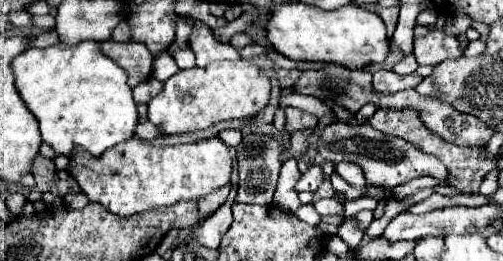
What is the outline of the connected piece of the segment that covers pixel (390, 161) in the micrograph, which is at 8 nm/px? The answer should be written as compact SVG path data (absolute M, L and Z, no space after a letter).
M343 121L331 123L327 125L323 131L317 133L317 129L309 131L309 149L315 149L325 161L331 163L341 163L341 161L349 161L355 163L363 169L365 179L369 185L373 187L381 187L381 189L395 189L397 185L403 185L411 179L417 177L435 177L439 181L445 181L449 177L447 167L429 153L423 153L421 149L417 149L415 145L411 145L409 141L401 139L401 137L393 137L393 135L383 135L381 131L375 131L371 125L347 125Z

